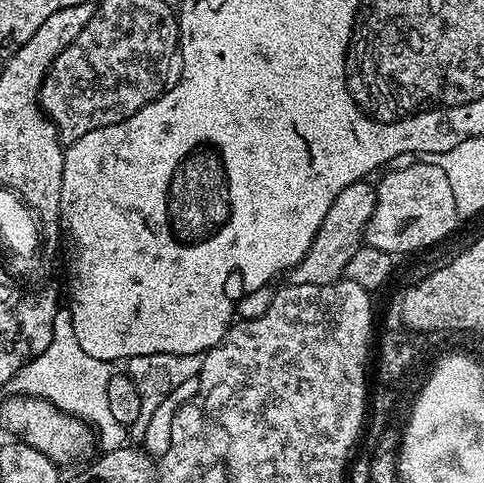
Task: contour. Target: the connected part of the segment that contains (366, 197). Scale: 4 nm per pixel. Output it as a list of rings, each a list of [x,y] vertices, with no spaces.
[[[362,182],[347,186],[347,190],[343,190],[343,194],[335,198],[331,210],[327,210],[327,218],[323,218],[323,224],[319,226],[307,254],[303,254],[301,261],[289,269],[288,283],[323,286],[342,279],[347,262],[351,262],[355,250],[362,247],[365,227],[375,210],[376,201],[377,189],[372,183]]]

